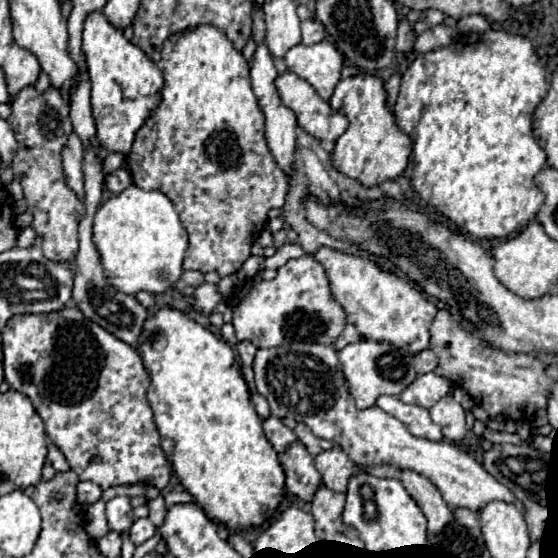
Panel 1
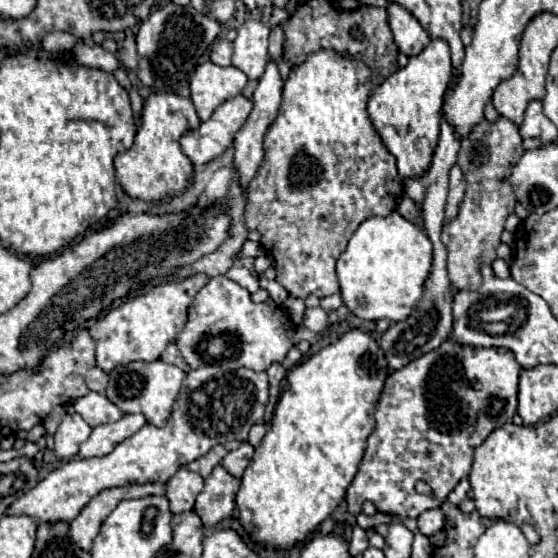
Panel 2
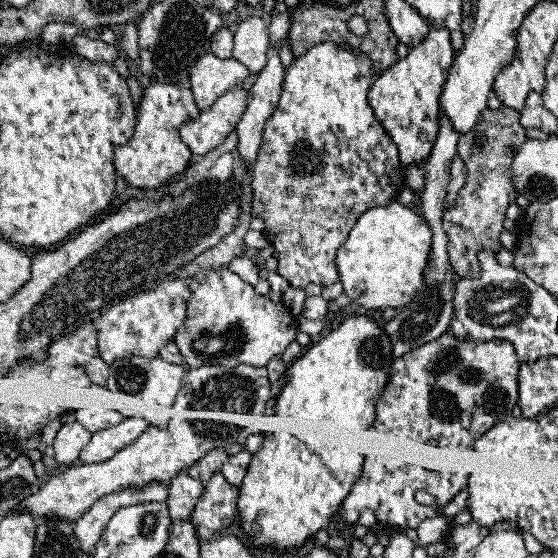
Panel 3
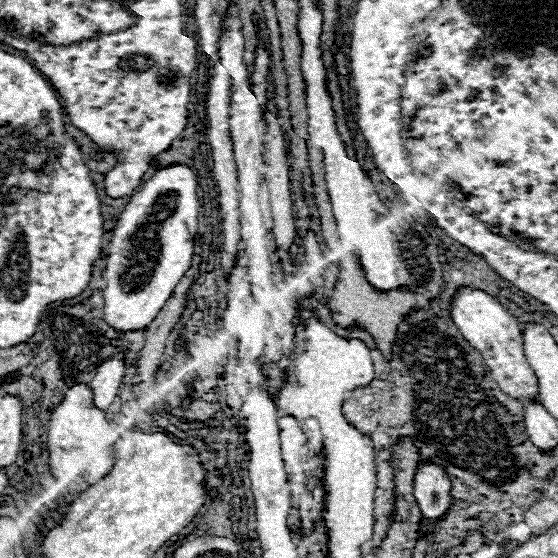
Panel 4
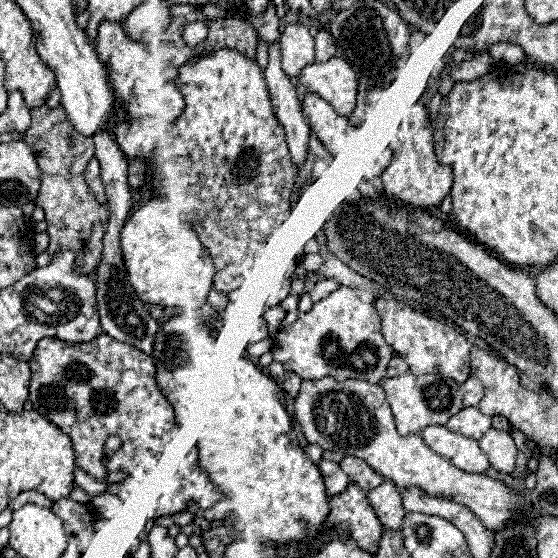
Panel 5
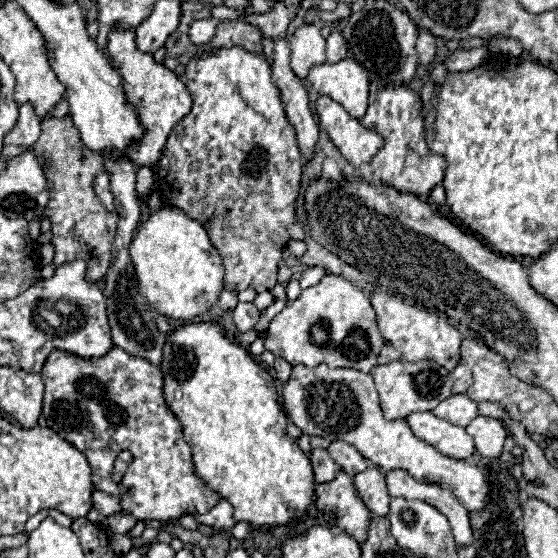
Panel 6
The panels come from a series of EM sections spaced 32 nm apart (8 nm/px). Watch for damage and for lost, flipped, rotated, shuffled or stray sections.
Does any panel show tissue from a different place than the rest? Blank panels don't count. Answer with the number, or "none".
4

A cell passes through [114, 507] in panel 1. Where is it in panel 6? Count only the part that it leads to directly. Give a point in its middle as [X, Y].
[160, 555]

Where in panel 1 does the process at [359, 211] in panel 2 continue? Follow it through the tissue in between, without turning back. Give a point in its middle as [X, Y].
[204, 147]

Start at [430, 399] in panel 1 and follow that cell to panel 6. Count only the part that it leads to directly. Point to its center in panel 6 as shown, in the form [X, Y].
[458, 410]

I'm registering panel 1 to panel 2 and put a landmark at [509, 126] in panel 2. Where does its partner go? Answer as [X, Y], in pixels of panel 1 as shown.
[21, 94]

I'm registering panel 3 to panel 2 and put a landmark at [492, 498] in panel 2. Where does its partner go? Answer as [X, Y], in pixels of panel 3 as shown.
[491, 507]

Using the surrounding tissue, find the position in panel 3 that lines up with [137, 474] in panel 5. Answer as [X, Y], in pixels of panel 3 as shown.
[409, 495]

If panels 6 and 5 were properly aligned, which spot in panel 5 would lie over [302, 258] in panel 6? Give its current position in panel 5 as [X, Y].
[313, 271]

